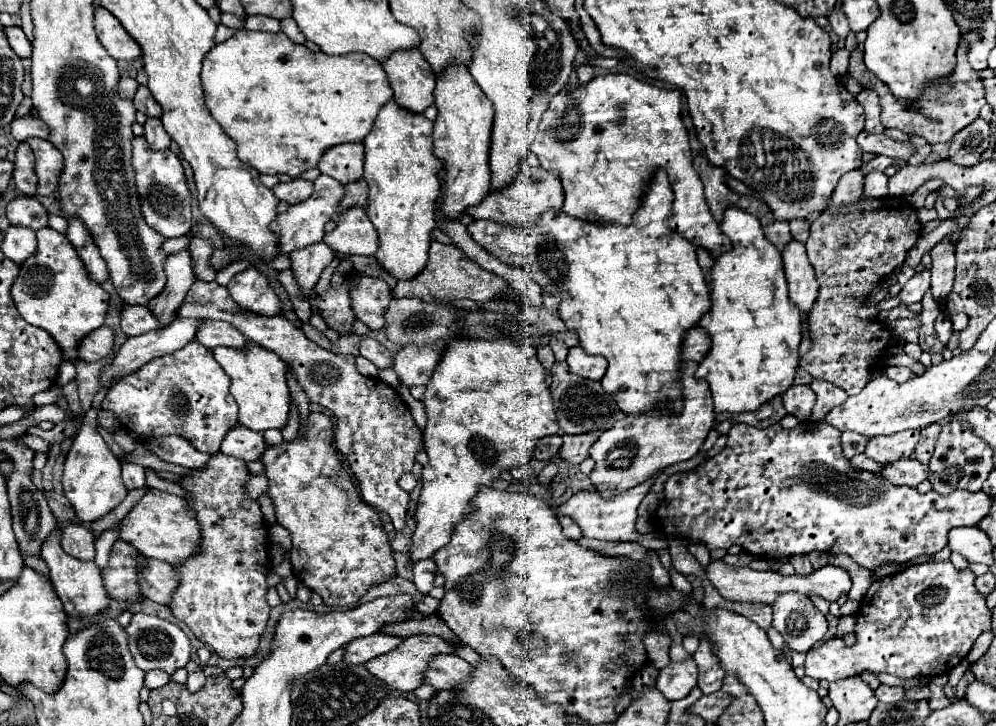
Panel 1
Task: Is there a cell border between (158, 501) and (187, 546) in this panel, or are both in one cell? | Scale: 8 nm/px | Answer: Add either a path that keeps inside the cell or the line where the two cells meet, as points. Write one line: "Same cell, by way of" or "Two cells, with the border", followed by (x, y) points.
Same cell, by way of (181, 546)

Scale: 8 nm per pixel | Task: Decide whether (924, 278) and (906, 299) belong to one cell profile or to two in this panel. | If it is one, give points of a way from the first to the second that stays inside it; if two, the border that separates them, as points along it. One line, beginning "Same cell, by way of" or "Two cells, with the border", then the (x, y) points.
Same cell, by way of (925, 281)

